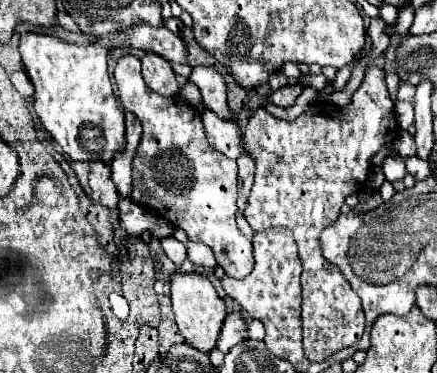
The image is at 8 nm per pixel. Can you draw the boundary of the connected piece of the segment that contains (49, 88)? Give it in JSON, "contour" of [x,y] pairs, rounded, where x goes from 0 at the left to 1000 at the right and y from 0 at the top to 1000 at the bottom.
{"contour":[[[50,91],[46,102],[46,145],[59,182],[59,198],[69,220],[78,225],[78,295],[87,316],[96,322],[101,343],[119,359],[119,370],[142,391],[142,402],[165,429],[192,429],[192,434],[238,434],[252,440],[265,408],[275,408],[288,391],[284,370],[284,300],[265,273],[265,257],[256,247],[256,225],[243,188],[243,150],[247,134],[233,118],[201,118],[201,123],[174,123],[142,113],[124,97],[96,97],[96,91]]]}

